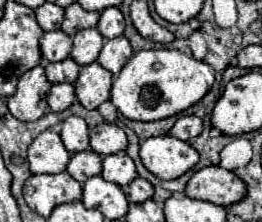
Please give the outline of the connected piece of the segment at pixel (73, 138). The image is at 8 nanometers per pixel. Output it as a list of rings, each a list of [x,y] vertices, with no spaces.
[[[67,117],[63,121],[63,129],[61,129],[61,139],[63,145],[69,153],[77,153],[77,151],[85,151],[89,149],[89,129],[87,123],[81,117]]]

